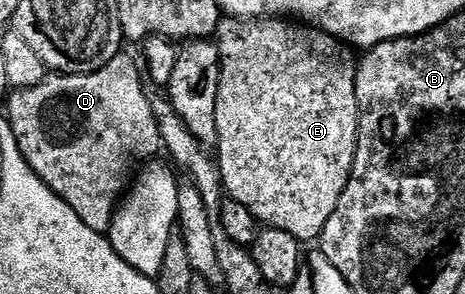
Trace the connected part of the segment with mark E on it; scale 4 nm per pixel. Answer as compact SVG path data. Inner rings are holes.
M223 16L216 44L222 64L216 99L216 160L229 200L244 203L263 226L288 231L299 243L317 242L354 166L358 146L355 54L331 33L290 19Z

